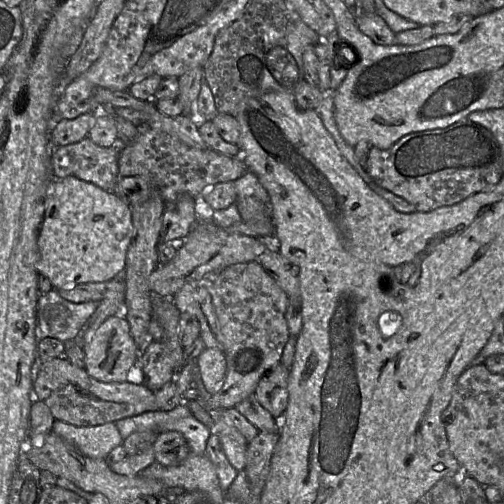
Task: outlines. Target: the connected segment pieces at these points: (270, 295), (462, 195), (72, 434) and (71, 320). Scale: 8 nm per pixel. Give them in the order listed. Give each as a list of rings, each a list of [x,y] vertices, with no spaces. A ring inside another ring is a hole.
[[[256,261],[232,264],[213,277],[212,303],[223,337],[227,372],[223,386],[204,402],[204,409],[225,410],[255,392],[261,377],[280,363],[290,334],[286,319],[289,298]]]
[[[467,118],[446,128],[409,133],[386,150],[371,146],[364,170],[378,186],[402,197],[411,203],[416,211],[430,211],[461,202],[473,194],[494,187],[503,176],[501,151],[497,140],[487,128]]]
[[[55,419],[52,431],[77,447],[82,454],[97,459],[105,459],[123,441],[115,422],[96,426],[74,426]]]
[[[56,289],[41,293],[37,304],[37,339],[73,340],[98,307],[99,301],[71,302]]]

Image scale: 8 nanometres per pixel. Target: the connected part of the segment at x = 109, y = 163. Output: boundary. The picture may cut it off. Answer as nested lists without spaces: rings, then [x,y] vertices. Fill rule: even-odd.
[[[88,136],[65,146],[54,146],[51,155],[54,179],[75,176],[114,192],[118,174],[119,147],[102,147]]]

